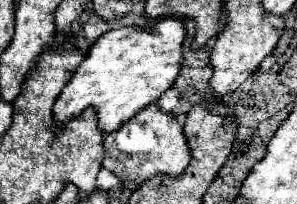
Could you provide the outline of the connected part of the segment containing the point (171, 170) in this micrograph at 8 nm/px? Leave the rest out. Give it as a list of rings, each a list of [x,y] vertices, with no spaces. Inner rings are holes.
[[[149,104],[135,118],[127,120],[119,130],[107,134],[103,148],[105,156],[101,166],[111,170],[123,184],[131,182],[135,186],[155,176],[177,178],[185,172],[185,168],[191,162],[191,152],[183,136],[181,124],[171,114],[161,112],[155,104]]]

